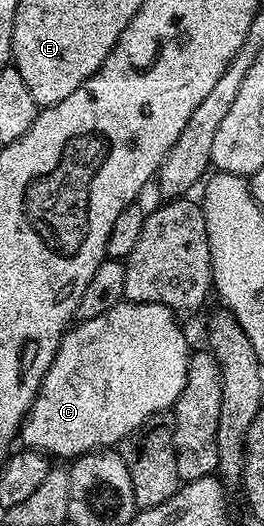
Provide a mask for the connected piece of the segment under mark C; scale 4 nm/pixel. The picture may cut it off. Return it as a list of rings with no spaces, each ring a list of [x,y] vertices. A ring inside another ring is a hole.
[[[122,301],[114,305],[114,309],[106,309],[102,317],[69,326],[42,381],[40,392],[20,424],[19,442],[33,451],[43,451],[52,457],[61,455],[65,461],[71,461],[87,451],[119,444],[154,413],[175,408],[188,380],[190,358],[188,339],[180,323],[178,316],[166,305]]]

